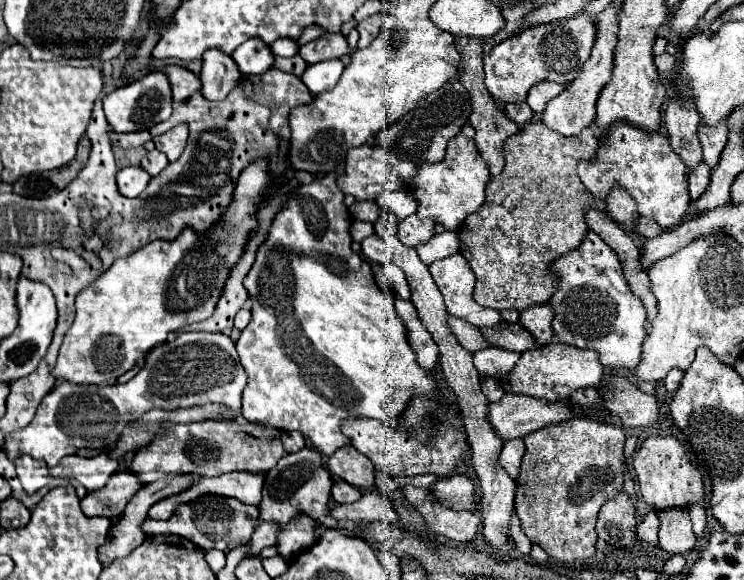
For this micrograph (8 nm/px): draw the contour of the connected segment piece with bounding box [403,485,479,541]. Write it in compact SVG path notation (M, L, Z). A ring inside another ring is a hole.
M405 485L403 493L409 503L419 509L431 531L437 535L443 535L453 541L471 541L477 535L479 529L479 517L471 511L455 511L455 509L445 509L439 505L439 501L433 499L433 495L427 489Z

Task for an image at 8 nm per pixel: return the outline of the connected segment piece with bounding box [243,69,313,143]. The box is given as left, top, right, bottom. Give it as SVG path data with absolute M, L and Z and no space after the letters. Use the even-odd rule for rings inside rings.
M269 69L261 75L249 75L243 79L243 91L247 99L271 109L267 129L273 131L279 141L289 141L289 111L313 101L303 81L291 73Z

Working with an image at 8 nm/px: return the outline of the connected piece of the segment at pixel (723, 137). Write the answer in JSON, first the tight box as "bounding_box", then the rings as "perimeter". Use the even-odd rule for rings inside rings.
{"bounding_box":[699,123,727,171],"perimeter":[[[719,123],[717,127],[699,125],[699,141],[703,147],[703,163],[713,171],[719,165],[719,157],[727,145],[727,125]]]}

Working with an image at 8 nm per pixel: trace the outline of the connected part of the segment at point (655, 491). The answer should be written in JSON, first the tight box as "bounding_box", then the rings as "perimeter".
{"bounding_box":[633,437,703,509],"perimeter":[[[675,437],[645,439],[633,459],[633,469],[637,471],[643,501],[655,509],[691,507],[695,501],[703,499],[703,479],[699,471],[689,463],[683,445]]]}

